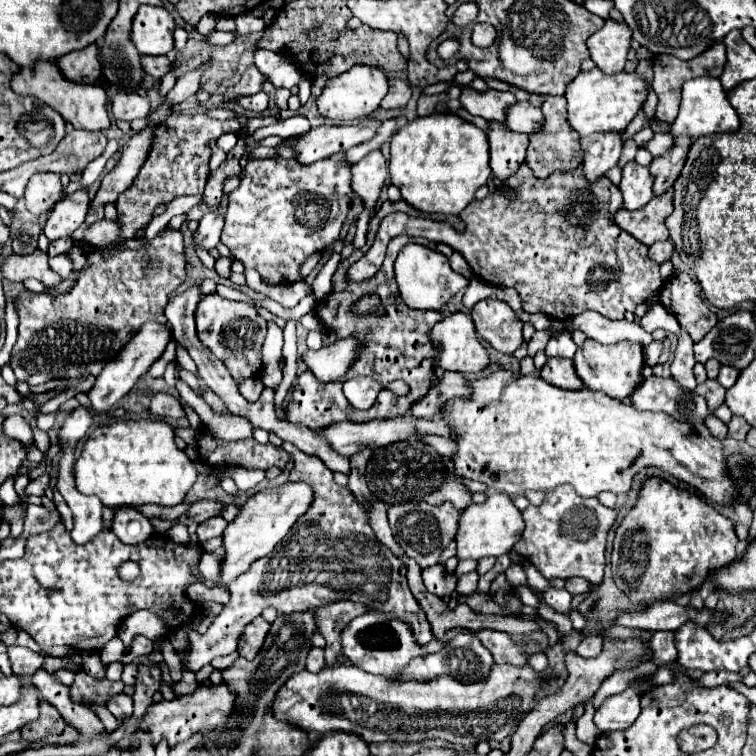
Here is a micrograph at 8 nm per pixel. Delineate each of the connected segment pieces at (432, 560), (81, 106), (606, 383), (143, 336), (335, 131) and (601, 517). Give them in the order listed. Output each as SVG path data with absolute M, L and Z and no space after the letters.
M406 502L406 504L394 504L388 508L388 520L396 542L422 568L434 566L440 560L442 550L452 542L452 536L456 534L458 518L460 518L460 512L448 502L442 506L430 506L426 502Z
M42 62L32 72L22 72L14 76L12 90L20 96L34 96L42 104L56 110L68 124L78 130L108 130L112 126L108 112L106 112L106 94L102 86L84 86L84 84L70 84L70 80L62 80L62 72L58 72L56 64Z
M586 340L582 348L578 348L574 356L574 366L582 382L590 390L600 390L610 398L624 400L642 384L642 368L644 368L644 350L636 342L618 342L612 346L604 346L596 340Z
M146 322L138 328L138 332L122 346L122 350L116 354L114 360L110 360L104 370L100 372L94 388L88 392L90 402L92 402L92 410L94 412L108 412L122 396L126 396L134 384L138 382L140 376L144 376L148 372L148 368L160 360L160 356L164 354L168 342L172 340L172 328L170 324L160 324L160 322Z
M366 118L358 126L322 124L318 128L312 128L306 134L282 140L282 146L292 146L294 154L296 154L296 162L312 164L316 160L330 158L332 154L350 150L352 146L370 140L378 128L380 128L380 122L374 118Z
M560 486L548 492L542 506L528 506L522 512L526 530L516 542L514 550L532 562L544 578L574 578L582 576L590 584L598 584L604 576L604 550L606 536L616 522L618 510L610 510L598 502L598 498L582 498L574 488Z

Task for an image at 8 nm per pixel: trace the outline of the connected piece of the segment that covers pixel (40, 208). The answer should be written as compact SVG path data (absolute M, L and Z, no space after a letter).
M34 174L26 186L26 208L34 214L34 216L46 216L54 204L60 200L62 196L62 184L60 184L60 176L58 174Z

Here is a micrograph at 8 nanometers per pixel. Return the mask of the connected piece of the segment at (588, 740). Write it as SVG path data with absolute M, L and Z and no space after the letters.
M592 700L584 704L586 706L586 712L584 716L576 722L576 736L580 742L592 746L596 742L596 736L598 736L598 730L594 728L594 722L592 722L592 716L594 716L594 708L592 708Z

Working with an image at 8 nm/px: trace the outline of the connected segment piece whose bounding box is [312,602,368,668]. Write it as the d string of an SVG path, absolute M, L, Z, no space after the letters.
M332 602L332 604L320 606L320 608L312 608L312 610L314 610L314 616L318 620L318 632L328 642L328 646L324 648L326 664L330 668L344 664L340 660L340 656L342 656L340 634L350 620L368 612L368 608L364 604L354 604L354 602Z

